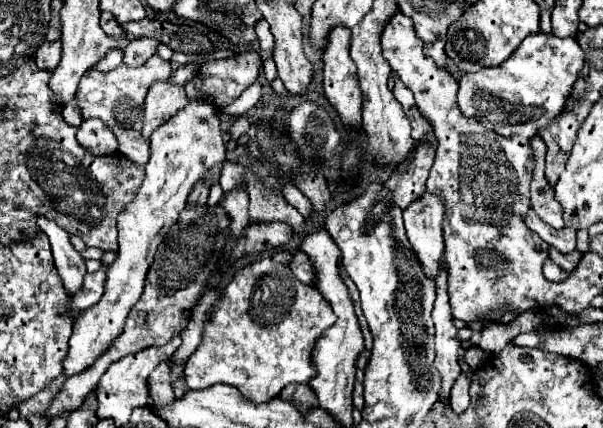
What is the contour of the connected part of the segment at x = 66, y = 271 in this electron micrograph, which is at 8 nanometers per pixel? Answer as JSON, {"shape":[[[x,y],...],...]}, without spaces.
{"shape":[[[38,218],[38,226],[50,238],[50,244],[52,244],[52,250],[54,250],[52,252],[54,264],[56,264],[56,270],[58,270],[58,274],[62,278],[66,294],[68,294],[68,312],[72,314],[72,320],[78,320],[78,316],[82,312],[74,310],[70,300],[74,298],[74,292],[78,292],[78,288],[82,288],[82,280],[86,276],[84,258],[70,244],[70,238],[68,238],[66,230],[58,228],[58,224],[54,224],[54,220]]]}

